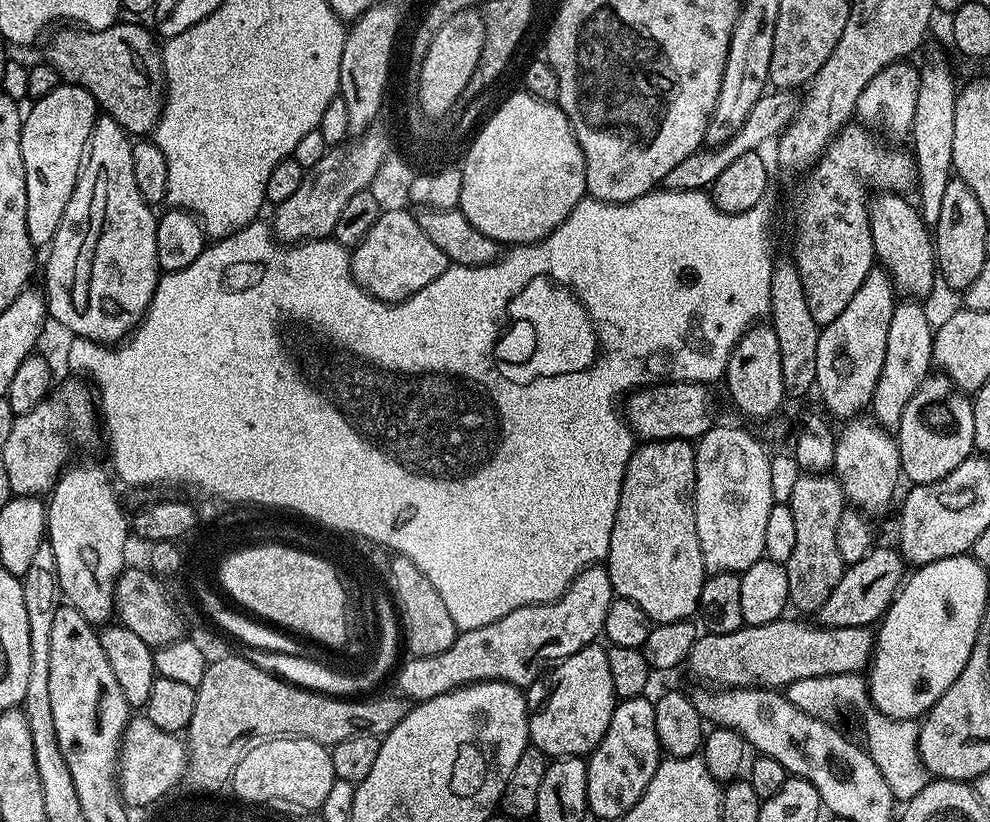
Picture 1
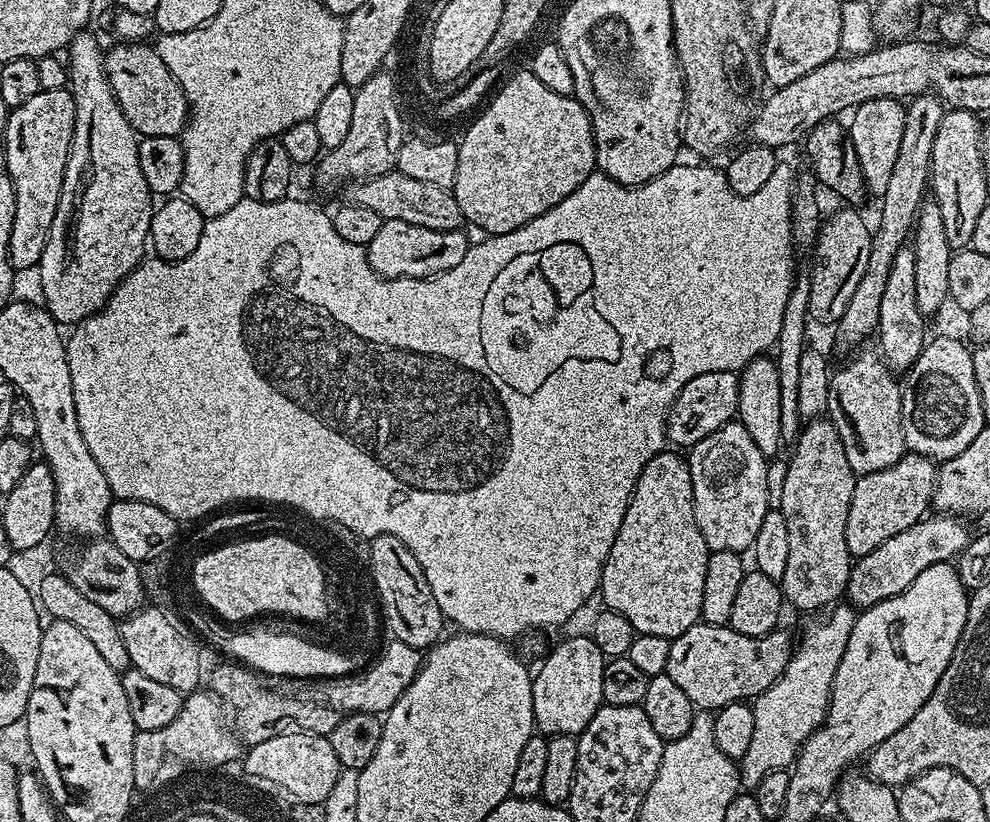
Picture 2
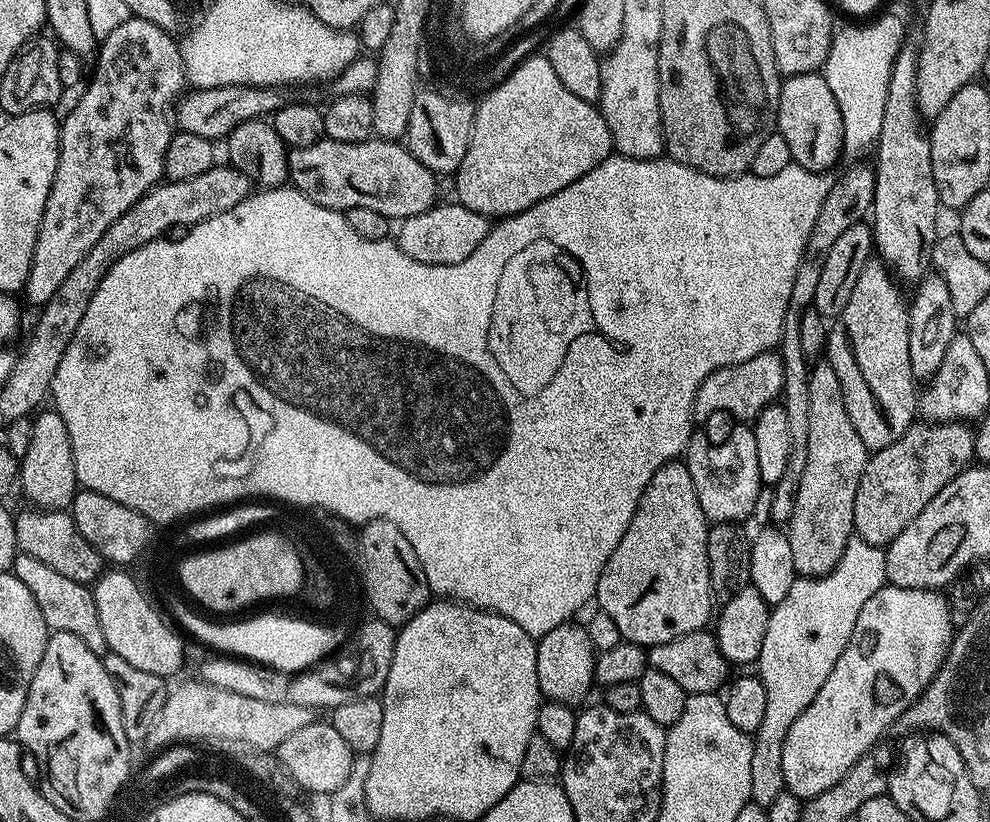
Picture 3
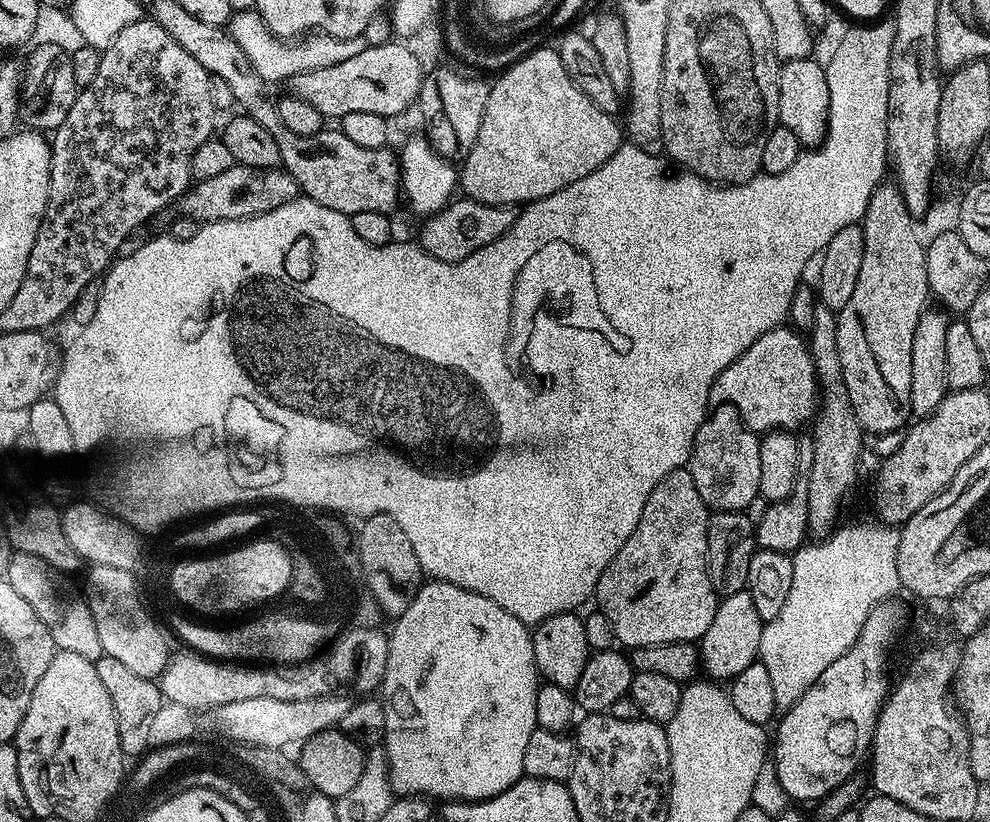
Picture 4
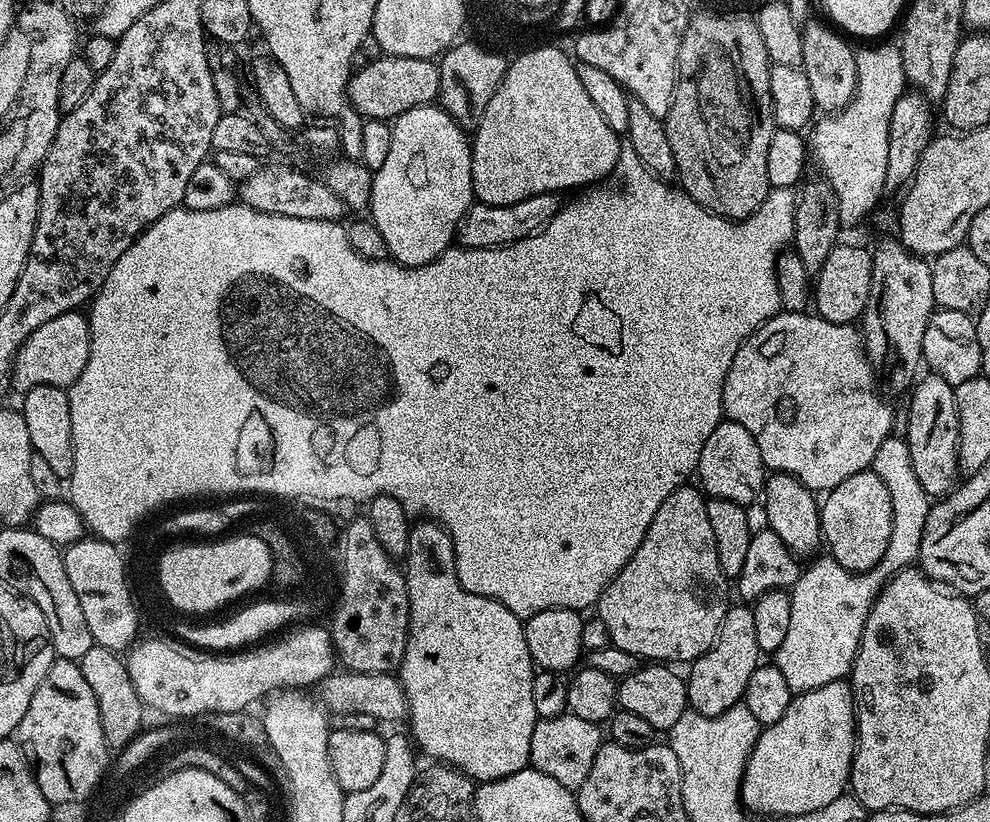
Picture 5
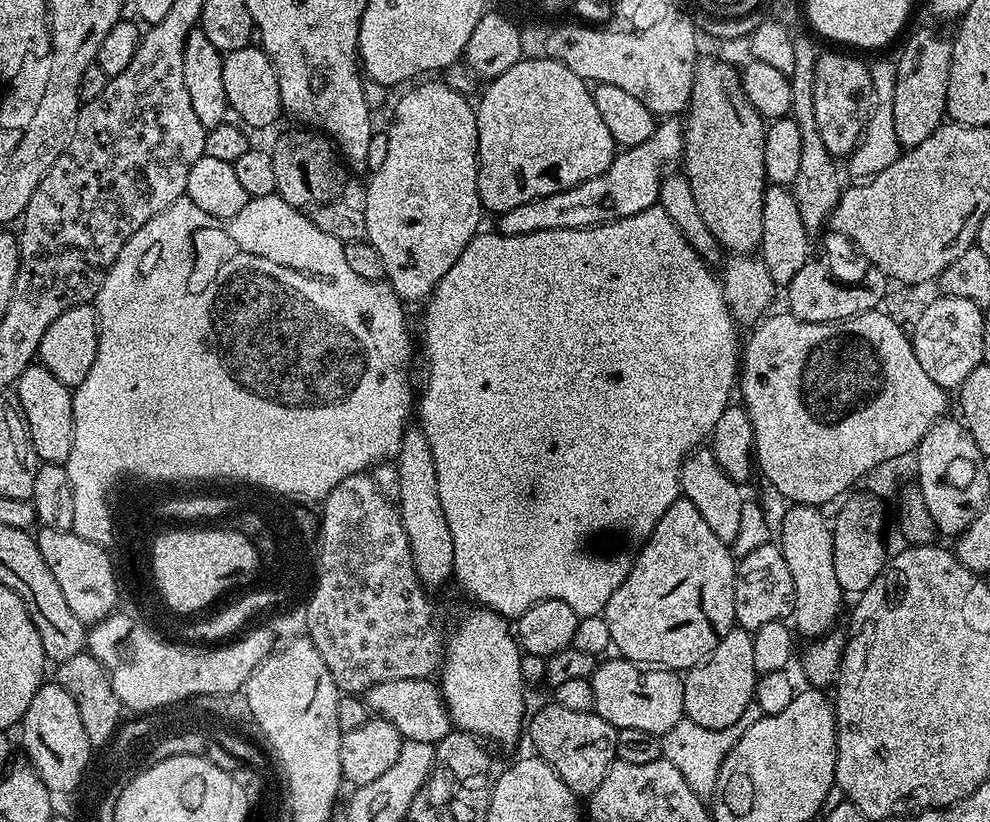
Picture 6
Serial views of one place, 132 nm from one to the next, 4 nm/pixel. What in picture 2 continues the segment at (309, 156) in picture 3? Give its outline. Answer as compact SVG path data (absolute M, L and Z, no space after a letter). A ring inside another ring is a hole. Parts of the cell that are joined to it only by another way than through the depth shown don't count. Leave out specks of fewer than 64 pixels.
M395 170L362 180L351 185L351 203L370 206L374 214L386 220L401 220L414 226L426 226L426 230L457 231L461 227L462 217L455 196L447 188L430 186L428 182L417 182L406 178L406 174Z

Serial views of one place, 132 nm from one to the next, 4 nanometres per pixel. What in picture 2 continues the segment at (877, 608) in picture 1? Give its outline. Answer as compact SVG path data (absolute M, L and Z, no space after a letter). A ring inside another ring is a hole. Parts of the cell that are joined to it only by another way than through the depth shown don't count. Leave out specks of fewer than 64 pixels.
M952 514L929 515L910 526L910 530L902 530L902 534L894 534L894 538L882 542L878 550L870 550L870 554L859 557L849 574L847 603L860 610L869 608L886 598L902 594L906 586L910 586L910 582L914 582L914 578L922 574L922 570L935 564L955 561L970 539L970 531L960 520L963 519Z

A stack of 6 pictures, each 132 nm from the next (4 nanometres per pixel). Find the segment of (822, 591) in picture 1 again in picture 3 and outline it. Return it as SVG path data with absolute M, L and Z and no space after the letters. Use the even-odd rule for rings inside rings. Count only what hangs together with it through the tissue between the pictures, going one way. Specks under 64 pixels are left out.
M826 362L817 363L809 373L810 403L809 403L809 437L807 438L806 465L802 478L799 479L795 494L794 510L786 531L790 538L790 550L793 551L794 568L799 577L805 579L820 579L836 568L844 556L848 543L852 539L854 495L861 481L862 470L867 464L868 451L858 436L853 423L846 412L845 399L842 398L841 383L833 368Z

